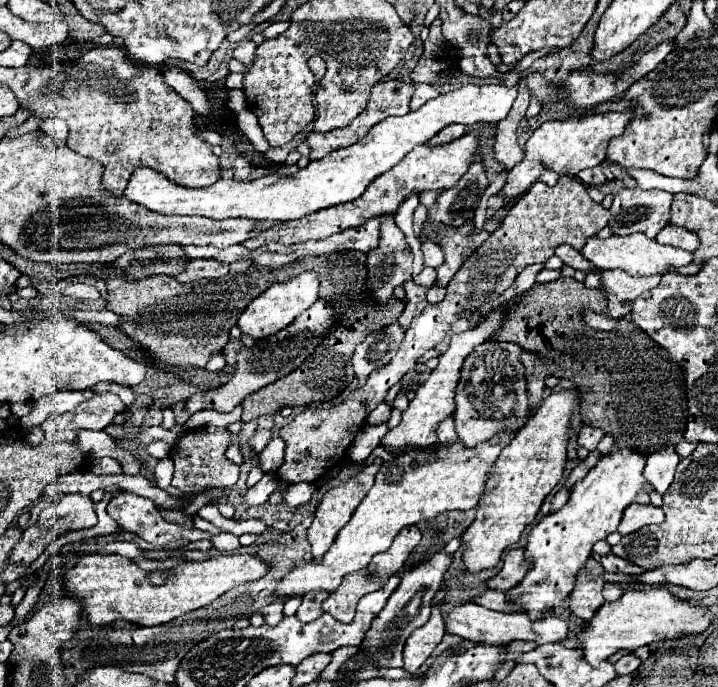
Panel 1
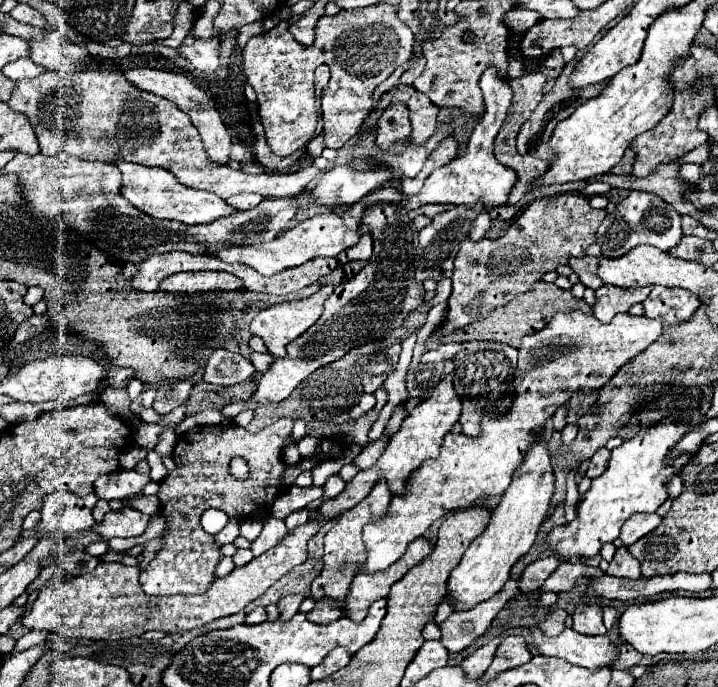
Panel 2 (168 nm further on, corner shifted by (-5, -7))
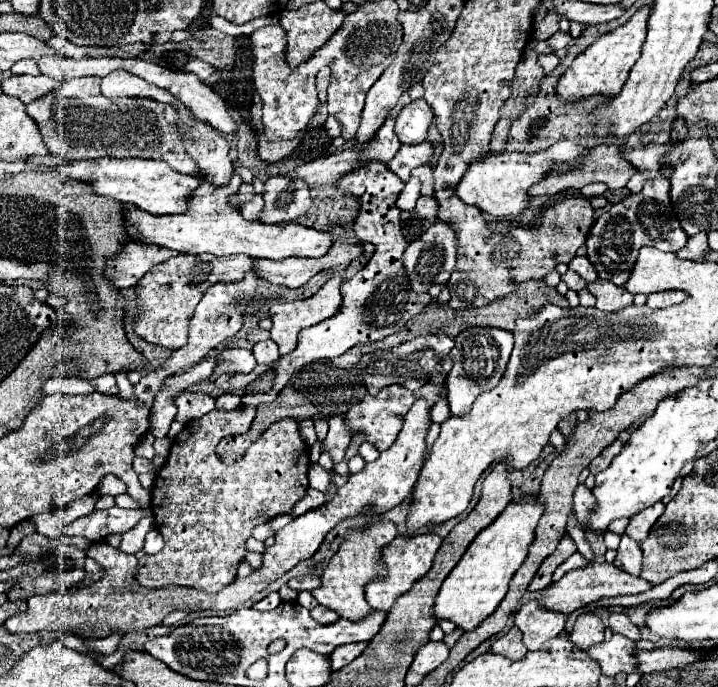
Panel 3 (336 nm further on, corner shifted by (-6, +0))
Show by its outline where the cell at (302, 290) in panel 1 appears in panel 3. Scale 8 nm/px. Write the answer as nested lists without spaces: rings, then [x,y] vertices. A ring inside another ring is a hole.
[[[333,276],[329,278],[317,294],[305,298],[305,300],[295,300],[295,302],[277,302],[269,308],[269,318],[273,322],[273,328],[271,328],[271,340],[279,346],[279,352],[281,356],[289,354],[291,350],[295,350],[295,344],[297,344],[297,334],[303,330],[303,328],[309,328],[325,318],[331,318],[339,306],[341,306],[341,292],[339,292],[339,286],[341,286],[341,276]]]

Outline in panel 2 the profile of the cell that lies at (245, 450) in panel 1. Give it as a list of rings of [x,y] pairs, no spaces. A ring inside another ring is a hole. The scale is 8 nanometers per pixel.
[[[278,419],[276,423],[264,427],[262,431],[248,433],[244,427],[238,425],[216,425],[216,427],[194,427],[186,433],[182,433],[176,441],[176,447],[172,451],[172,457],[176,461],[176,469],[172,473],[168,473],[162,481],[160,481],[160,491],[158,491],[158,499],[160,499],[160,513],[166,517],[166,529],[162,535],[162,549],[156,553],[156,557],[148,563],[146,569],[142,569],[140,573],[140,585],[144,589],[146,595],[200,595],[208,591],[208,585],[212,585],[212,581],[216,579],[216,565],[222,559],[220,553],[220,545],[216,543],[214,535],[208,535],[202,527],[200,527],[200,515],[210,509],[210,507],[218,507],[222,509],[228,517],[242,517],[242,519],[260,519],[264,515],[270,513],[274,501],[286,491],[284,483],[280,481],[286,463],[282,459],[282,451],[288,443],[288,437],[292,433],[294,421],[292,419]],[[234,457],[243,457],[249,467],[248,479],[238,479],[230,475],[230,459]]]

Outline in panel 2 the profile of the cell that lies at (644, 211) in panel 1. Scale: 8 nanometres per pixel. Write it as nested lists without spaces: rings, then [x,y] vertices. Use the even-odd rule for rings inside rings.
[[[632,191],[614,213],[606,215],[602,225],[596,231],[596,243],[602,249],[602,255],[608,259],[616,259],[626,255],[630,249],[642,243],[652,243],[654,247],[662,251],[674,249],[682,239],[682,227],[680,227],[680,215],[678,211],[662,201],[660,197],[644,191]]]

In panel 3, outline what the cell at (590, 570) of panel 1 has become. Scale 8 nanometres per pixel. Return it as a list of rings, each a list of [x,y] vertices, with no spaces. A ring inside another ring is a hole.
[[[585,612],[575,620],[573,632],[569,634],[569,640],[581,648],[587,650],[591,644],[597,644],[603,640],[605,634],[605,624],[601,620],[601,616],[593,614],[593,612]]]

